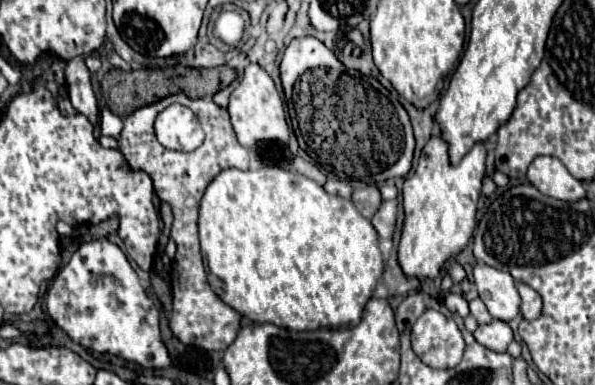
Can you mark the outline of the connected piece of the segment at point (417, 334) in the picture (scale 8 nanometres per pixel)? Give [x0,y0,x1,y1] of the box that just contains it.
[412,311,464,369]

